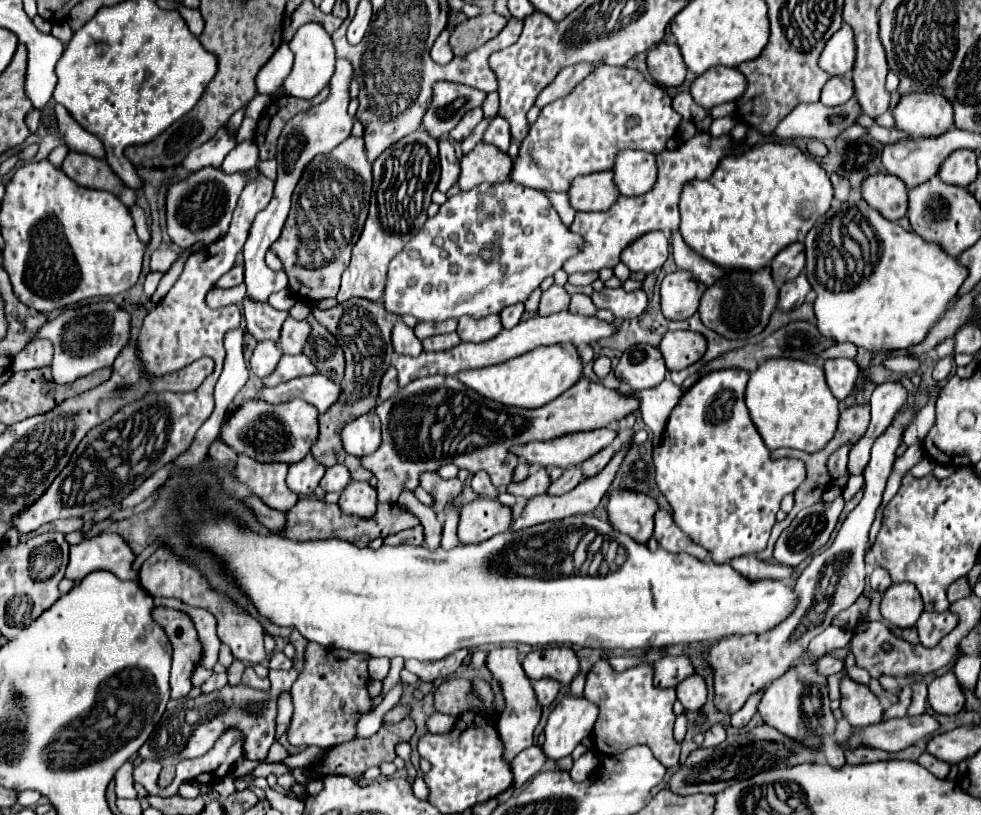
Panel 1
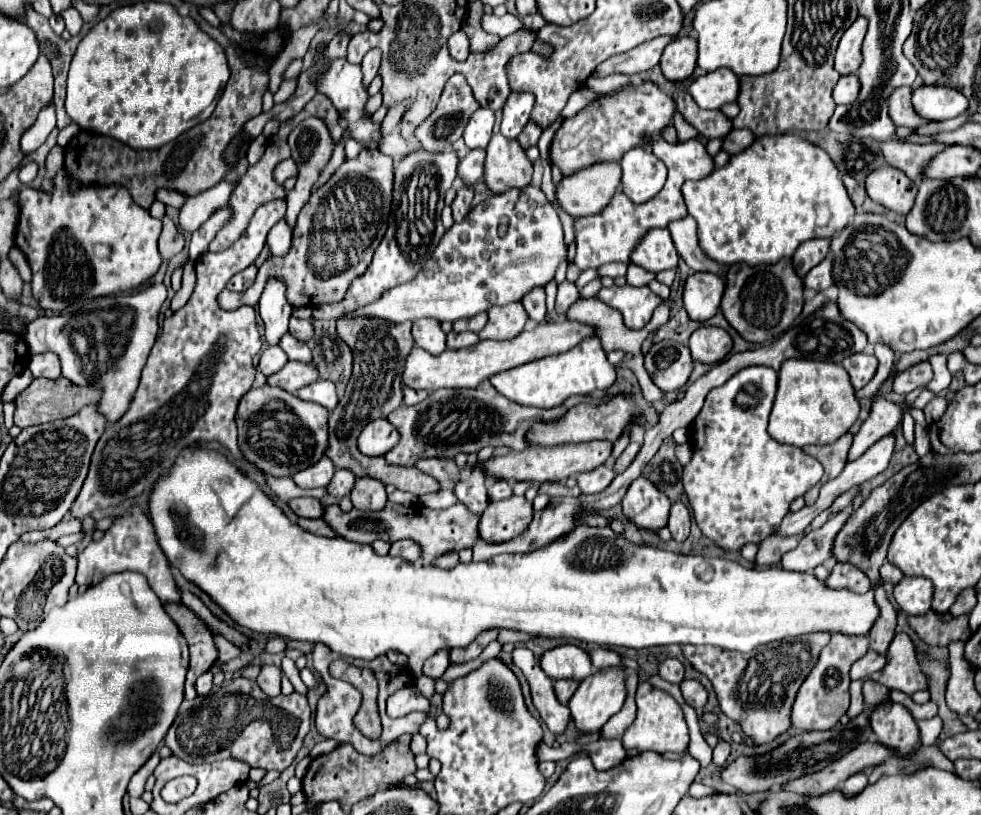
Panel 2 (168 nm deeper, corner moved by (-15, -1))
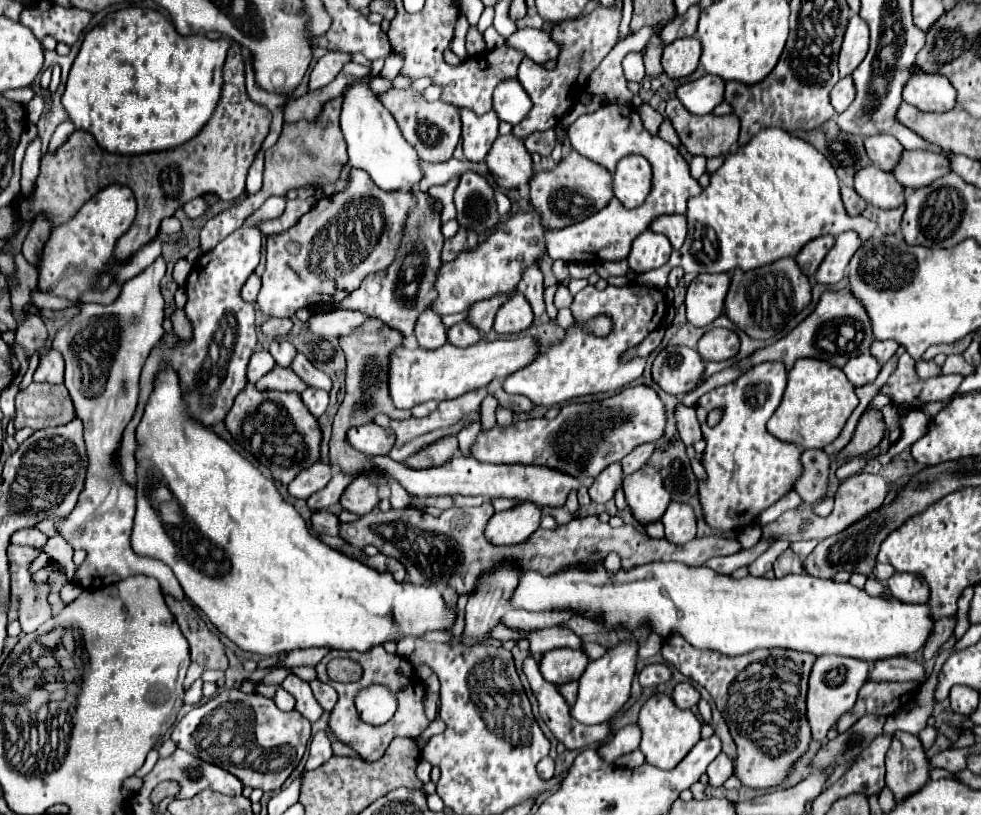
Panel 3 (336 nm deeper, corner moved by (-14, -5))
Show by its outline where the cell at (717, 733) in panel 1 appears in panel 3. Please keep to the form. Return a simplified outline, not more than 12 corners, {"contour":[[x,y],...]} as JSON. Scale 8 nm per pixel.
{"contour":[[720,753],[708,765],[708,783],[724,785],[734,773],[734,763]]}

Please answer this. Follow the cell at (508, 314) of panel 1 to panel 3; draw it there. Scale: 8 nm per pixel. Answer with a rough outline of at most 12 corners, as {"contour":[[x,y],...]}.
{"contour":[[534,263],[524,269],[518,293],[526,295],[534,315],[544,313],[542,271]]}

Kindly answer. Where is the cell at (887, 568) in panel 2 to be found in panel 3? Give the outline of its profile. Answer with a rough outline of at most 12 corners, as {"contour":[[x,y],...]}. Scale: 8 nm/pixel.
{"contour":[[888,563],[874,567],[874,577],[886,583],[894,575],[894,567]]}

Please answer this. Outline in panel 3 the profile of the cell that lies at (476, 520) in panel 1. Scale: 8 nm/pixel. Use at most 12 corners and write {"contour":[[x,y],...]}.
{"contour":[[518,503],[486,525],[492,545],[518,545],[540,527],[542,511]]}

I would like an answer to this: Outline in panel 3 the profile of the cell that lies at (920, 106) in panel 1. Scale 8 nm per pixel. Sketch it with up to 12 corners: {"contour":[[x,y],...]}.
{"contour":[[916,69],[904,101],[928,113],[954,107],[946,77]]}

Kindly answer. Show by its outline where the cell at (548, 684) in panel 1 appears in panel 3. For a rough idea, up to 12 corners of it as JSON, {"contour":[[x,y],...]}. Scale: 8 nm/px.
{"contour":[[578,683],[560,685],[562,697],[574,705]]}

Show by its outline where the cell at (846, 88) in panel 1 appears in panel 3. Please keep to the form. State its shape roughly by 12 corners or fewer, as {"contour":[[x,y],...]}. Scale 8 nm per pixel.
{"contour":[[844,77],[832,89],[832,107],[842,113],[856,97],[852,77]]}

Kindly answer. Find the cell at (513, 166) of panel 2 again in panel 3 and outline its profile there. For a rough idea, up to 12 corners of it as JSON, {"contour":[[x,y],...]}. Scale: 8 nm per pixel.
{"contour":[[500,135],[486,165],[502,189],[532,177],[524,141]]}

